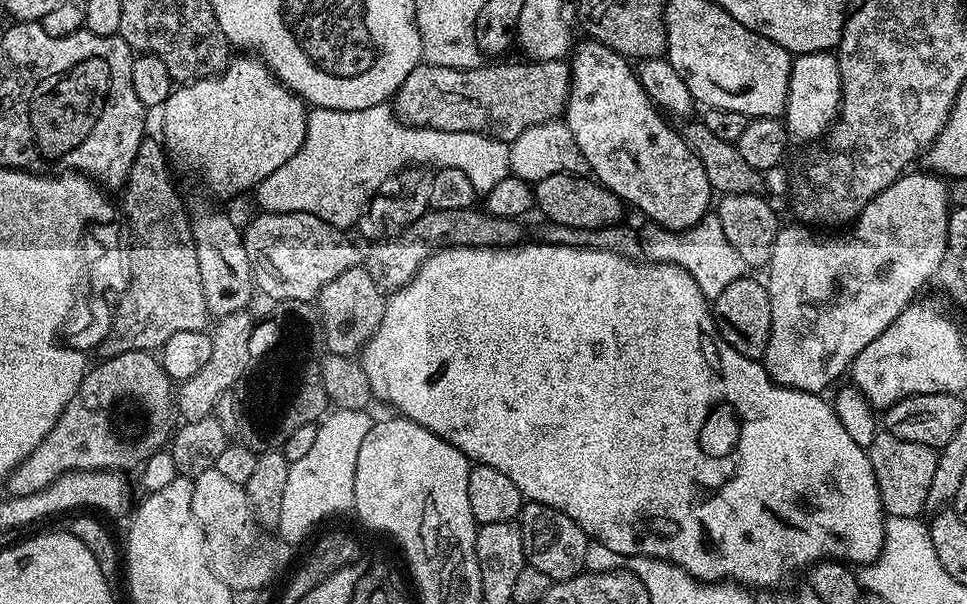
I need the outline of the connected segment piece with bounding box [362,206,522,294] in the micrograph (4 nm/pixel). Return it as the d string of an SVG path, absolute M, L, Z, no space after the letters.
M473 206L462 210L438 210L432 208L418 222L409 228L397 231L395 236L388 237L373 243L372 248L363 257L362 266L374 278L374 282L385 293L396 292L406 286L414 278L414 274L430 258L442 248L458 248L470 246L471 248L507 248L521 243L520 220L507 220L491 216L486 210Z

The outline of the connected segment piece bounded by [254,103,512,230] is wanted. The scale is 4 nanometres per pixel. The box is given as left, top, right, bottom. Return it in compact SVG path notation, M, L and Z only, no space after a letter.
M387 103L370 106L366 110L312 108L308 113L306 138L298 154L294 154L290 162L278 166L278 170L274 170L270 178L257 184L254 197L256 196L263 211L274 214L314 214L314 218L322 218L322 222L330 222L330 226L348 230L351 229L351 224L352 227L359 225L360 215L391 176L397 176L404 169L413 166L462 170L462 174L470 178L476 193L487 194L511 173L508 149L509 145L505 141L490 140L477 132L447 132L403 124Z

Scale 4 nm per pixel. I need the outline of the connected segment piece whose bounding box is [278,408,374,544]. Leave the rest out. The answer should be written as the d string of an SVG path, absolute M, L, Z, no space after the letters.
M336 408L316 424L314 443L303 458L291 461L286 474L286 491L282 493L282 514L278 531L288 544L296 544L308 536L315 524L327 516L351 509L354 505L354 470L358 466L358 450L374 423L365 410Z

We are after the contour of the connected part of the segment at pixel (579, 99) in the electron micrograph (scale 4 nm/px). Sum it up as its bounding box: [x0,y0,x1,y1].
[563,39,714,231]

